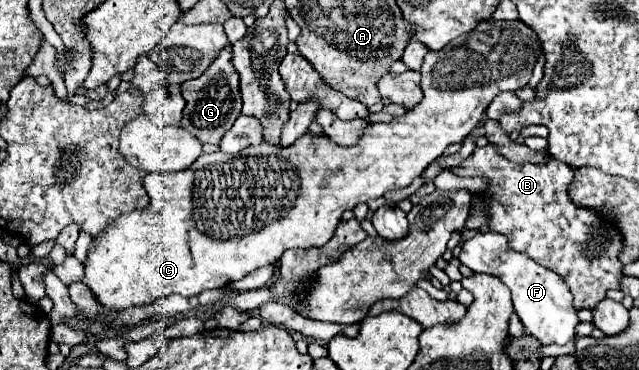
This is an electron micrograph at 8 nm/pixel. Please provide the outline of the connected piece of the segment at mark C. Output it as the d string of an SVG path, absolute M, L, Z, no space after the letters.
M481 21L473 31L459 35L457 39L453 39L443 51L435 51L435 53L427 53L421 65L421 87L423 87L423 101L419 103L419 107L415 107L413 111L409 111L403 117L397 117L395 121L389 123L371 123L365 127L363 135L359 137L357 145L353 147L341 147L337 143L333 143L325 133L321 135L313 135L313 133L305 133L301 135L291 147L273 147L267 143L261 143L257 147L247 147L235 155L227 155L223 151L217 153L203 153L199 155L199 159L185 171L177 171L177 173L147 173L143 179L143 187L149 193L149 205L143 211L137 213L127 213L121 215L119 219L115 219L115 223L111 223L111 227L105 227L103 233L99 233L93 241L91 247L87 251L87 261L85 261L85 277L81 279L81 283L85 283L91 293L95 295L95 299L105 307L105 309L115 309L115 311L123 311L127 307L139 307L139 305L151 305L159 299L165 299L169 295L181 295L181 297L197 297L199 293L207 291L207 289L219 289L225 287L229 283L235 283L239 279L243 279L245 275L253 273L259 267L265 267L269 263L275 263L281 259L283 251L291 249L291 247L301 247L301 249L309 249L309 247L323 247L335 233L339 219L343 215L343 211L353 209L357 203L365 203L369 199L379 199L385 191L391 189L403 189L407 185L411 185L411 181L415 177L419 177L423 173L423 169L433 163L435 159L441 157L441 153L445 151L447 145L451 143L461 143L473 129L475 125L481 121L487 103L491 103L491 99L501 93L501 91L517 91L521 87L527 85L533 65L537 61L541 47L539 47L539 39L537 35L521 21Z

